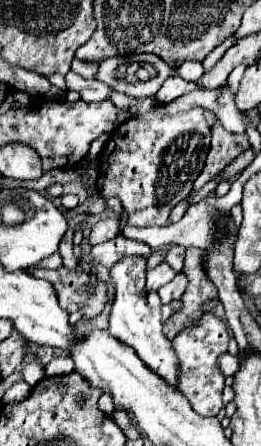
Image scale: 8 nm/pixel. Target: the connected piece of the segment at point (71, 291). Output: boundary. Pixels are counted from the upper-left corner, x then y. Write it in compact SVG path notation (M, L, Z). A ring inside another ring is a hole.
M67 268L33 270L33 274L53 284L59 304L67 312L83 310L83 316L93 320L95 316L101 314L101 310L107 302L107 300L89 300L93 284L91 284L89 272L85 272L81 268L75 268L75 270L67 270Z

